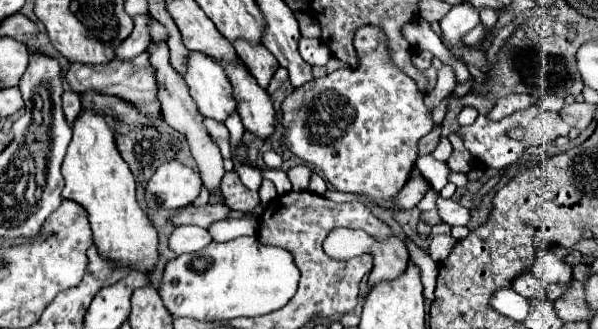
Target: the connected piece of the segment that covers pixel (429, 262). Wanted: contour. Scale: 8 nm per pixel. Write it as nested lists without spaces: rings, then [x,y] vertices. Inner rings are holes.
[[[407,241],[405,243],[407,249],[409,249],[409,255],[411,255],[411,261],[419,267],[421,271],[421,281],[423,281],[423,287],[425,287],[425,297],[429,301],[435,299],[433,291],[435,291],[435,277],[437,277],[437,263],[427,255],[423,253],[413,241]]]

